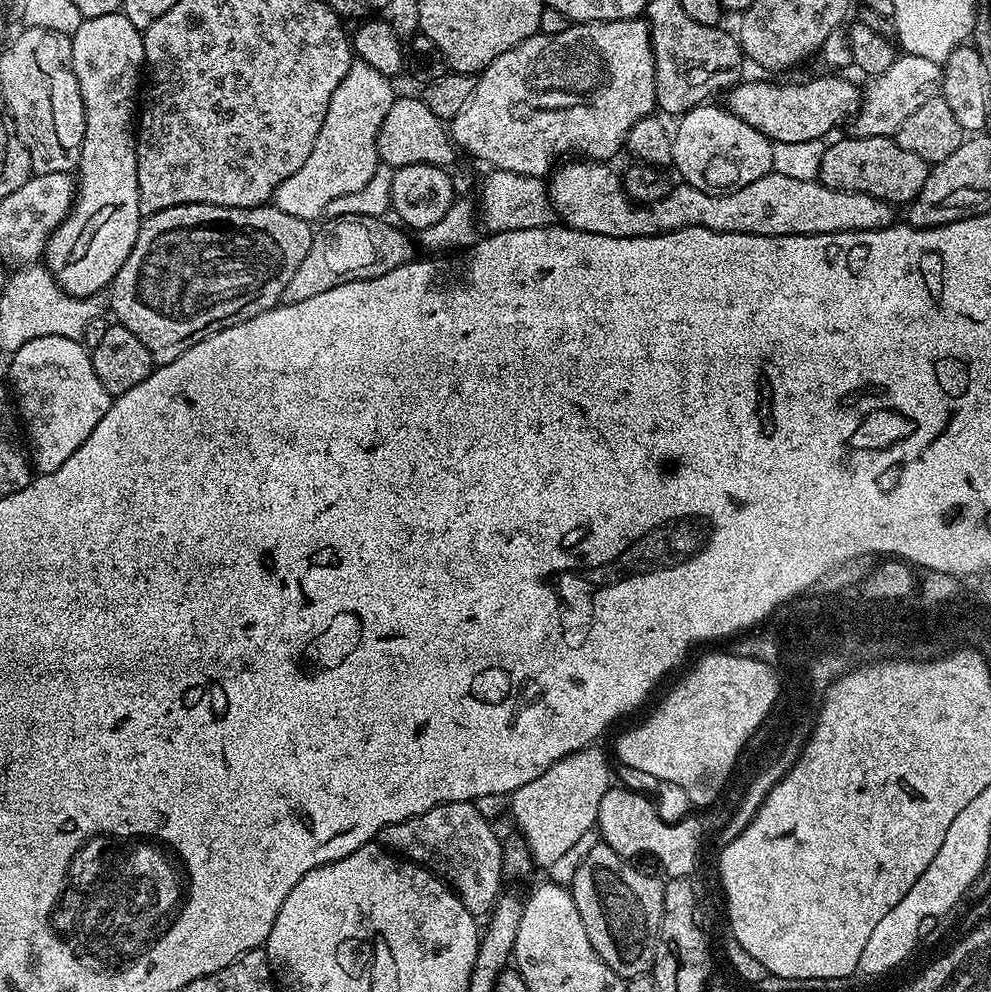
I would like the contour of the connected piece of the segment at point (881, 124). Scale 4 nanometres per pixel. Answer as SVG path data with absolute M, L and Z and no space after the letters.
M907 54L897 55L895 62L882 74L871 77L867 81L868 89L862 92L860 109L854 117L855 135L858 136L890 136L895 137L896 131L918 110L918 106L930 102L930 98L941 95L944 87L944 70L941 65Z

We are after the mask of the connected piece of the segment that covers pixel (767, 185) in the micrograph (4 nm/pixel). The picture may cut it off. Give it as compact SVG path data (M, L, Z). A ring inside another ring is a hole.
M564 162L559 165L551 173L550 183L548 184L548 196L552 199L552 207L556 209L559 219L563 221L567 227L577 228L578 230L586 230L594 234L606 234L607 236L617 236L618 238L626 238L627 236L660 236L664 232L675 232L677 228L705 228L706 230L714 230L715 232L733 232L734 234L758 234L759 236L813 236L814 234L830 234L831 232L861 232L862 230L874 230L875 228L887 228L893 223L894 212L893 205L887 204L884 200L874 198L870 194L858 194L857 192L842 192L839 188L827 188L825 184L820 183L819 179L810 181L799 181L795 178L788 178L784 174L771 171L767 176L758 178L758 182L750 182L750 186L742 186L733 192L725 192L717 194L715 192L703 192L694 186L683 182L677 183L673 187L672 193L666 198L662 198L662 202L650 204L647 206L637 206L628 199L624 193L624 181L619 171L615 172L608 162L576 162L580 164L568 164L572 162Z

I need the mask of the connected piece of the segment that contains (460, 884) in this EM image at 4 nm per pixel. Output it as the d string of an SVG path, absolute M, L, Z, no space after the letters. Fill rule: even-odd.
M450 802L449 804L439 804L426 814L418 814L414 818L406 818L402 822L394 822L380 831L378 840L389 852L406 860L411 860L413 864L420 864L429 872L439 876L449 888L455 892L456 897L470 910L470 914L477 918L487 917L496 905L496 899L500 897L502 885L506 880L502 858L504 857L504 844L496 837L493 821L487 820L476 809L472 802Z

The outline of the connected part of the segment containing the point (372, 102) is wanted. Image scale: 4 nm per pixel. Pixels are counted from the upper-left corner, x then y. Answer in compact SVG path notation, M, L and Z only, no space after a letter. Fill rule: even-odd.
M364 60L353 62L350 70L346 70L346 78L338 82L334 98L330 98L326 118L322 118L322 130L318 130L318 138L314 138L310 158L306 158L302 170L290 174L290 178L278 186L275 208L294 214L294 218L316 222L325 215L330 202L343 195L352 195L366 186L381 163L376 139L394 99L391 83L393 81L389 77Z

